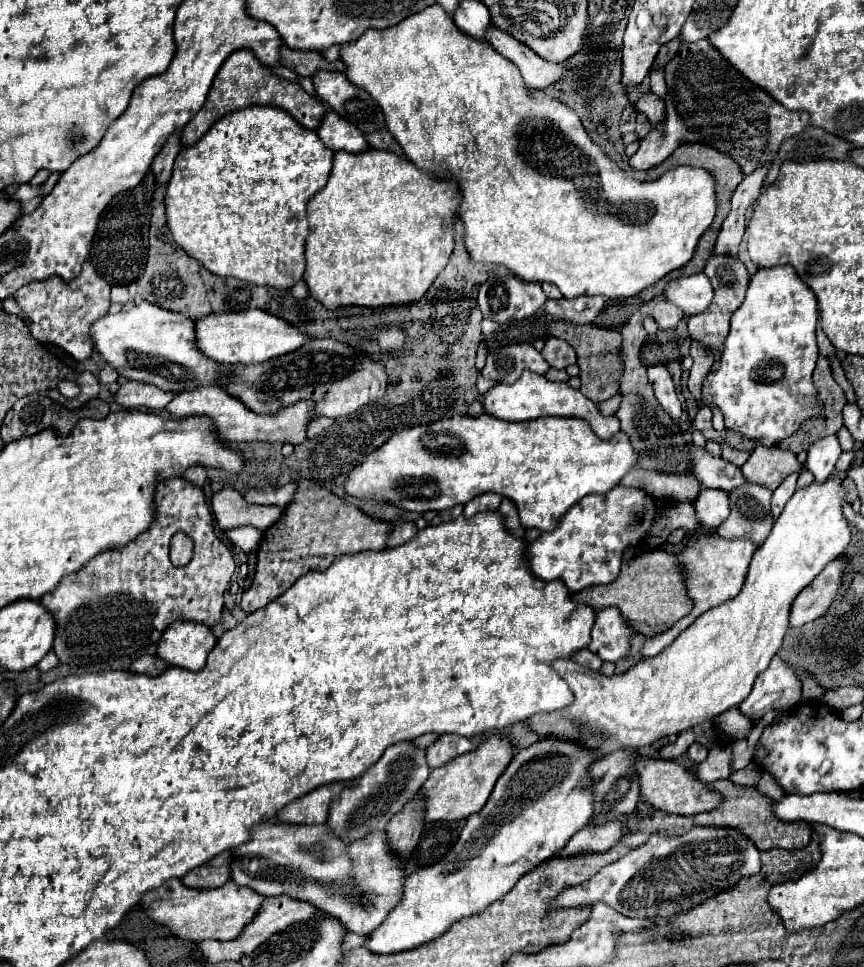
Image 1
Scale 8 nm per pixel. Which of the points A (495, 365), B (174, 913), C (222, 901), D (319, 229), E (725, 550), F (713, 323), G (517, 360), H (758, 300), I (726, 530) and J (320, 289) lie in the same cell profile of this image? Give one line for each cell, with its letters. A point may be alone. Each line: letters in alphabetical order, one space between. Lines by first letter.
A G
B C
D J
E
F
H
I

